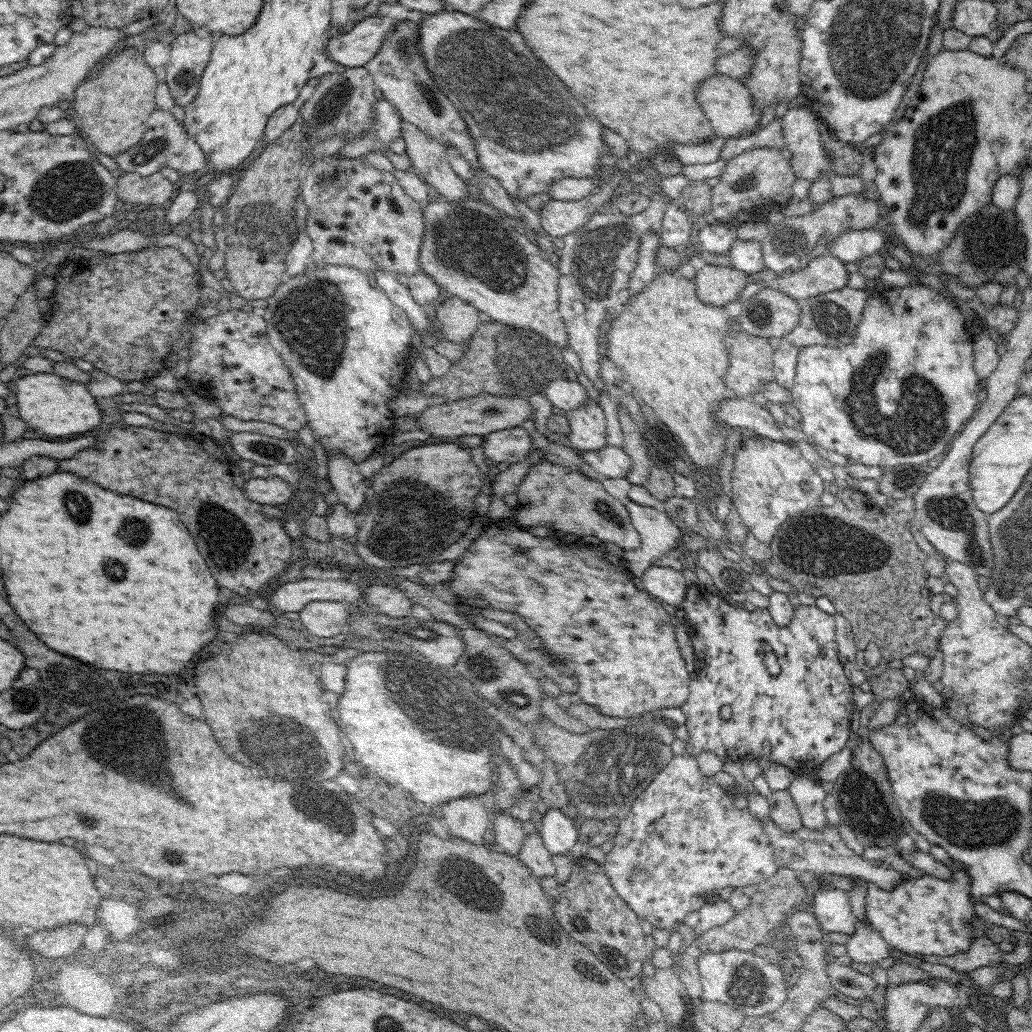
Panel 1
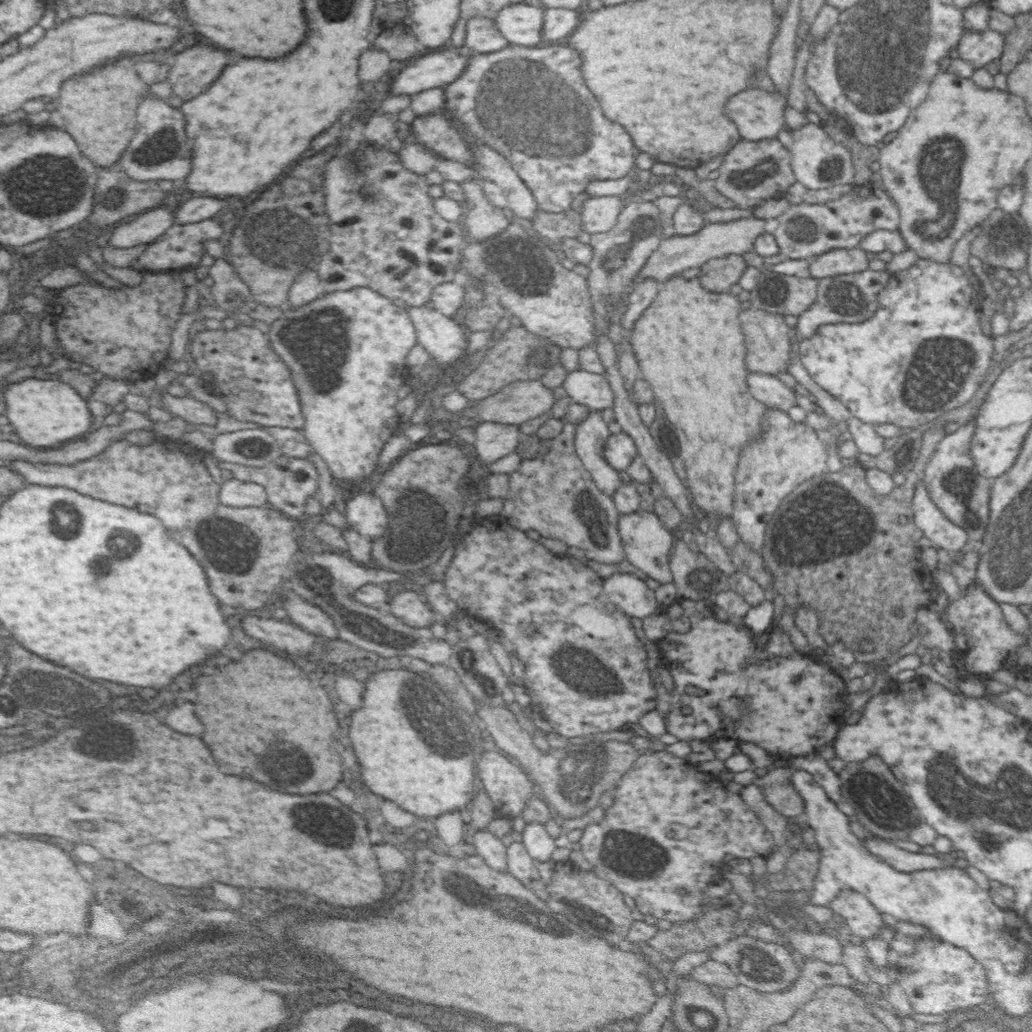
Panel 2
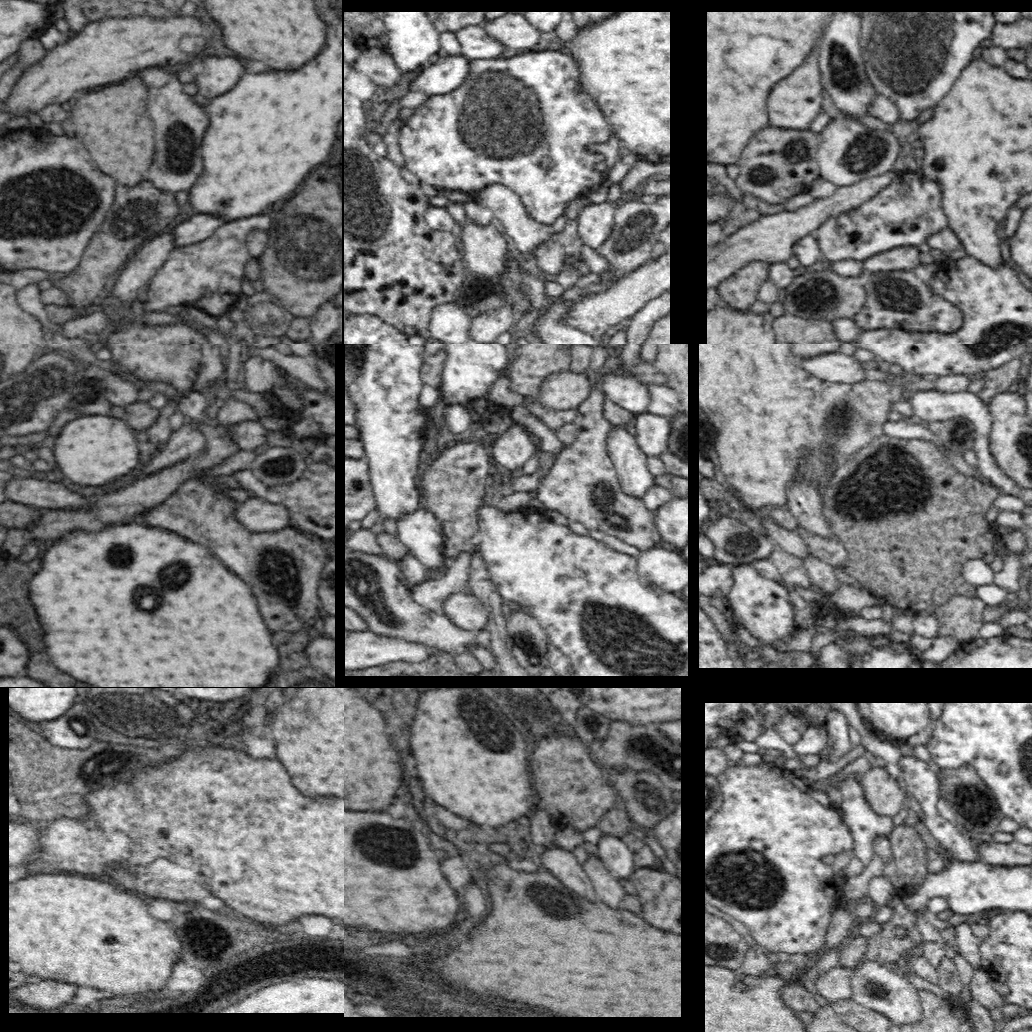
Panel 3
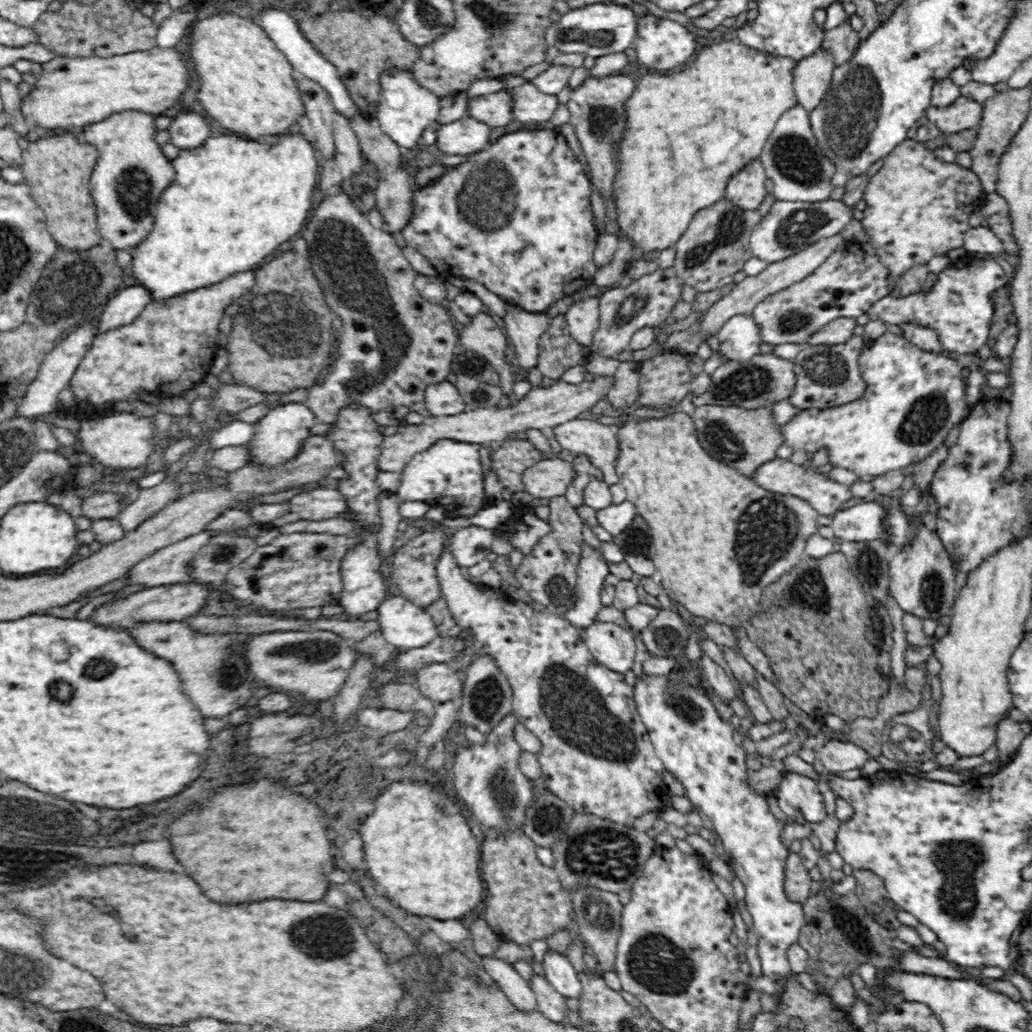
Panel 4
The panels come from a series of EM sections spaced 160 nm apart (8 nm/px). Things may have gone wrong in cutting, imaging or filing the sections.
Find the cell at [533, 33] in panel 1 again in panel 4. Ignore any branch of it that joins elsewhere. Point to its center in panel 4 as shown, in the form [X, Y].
[688, 136]

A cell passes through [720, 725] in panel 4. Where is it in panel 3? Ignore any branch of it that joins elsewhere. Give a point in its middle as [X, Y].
[864, 825]

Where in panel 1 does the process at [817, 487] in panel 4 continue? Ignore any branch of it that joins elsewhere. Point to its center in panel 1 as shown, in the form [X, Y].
[737, 414]

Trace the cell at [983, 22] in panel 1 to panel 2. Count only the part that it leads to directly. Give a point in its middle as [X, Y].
[979, 48]

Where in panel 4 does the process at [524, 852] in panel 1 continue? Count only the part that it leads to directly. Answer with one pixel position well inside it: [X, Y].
[552, 1004]

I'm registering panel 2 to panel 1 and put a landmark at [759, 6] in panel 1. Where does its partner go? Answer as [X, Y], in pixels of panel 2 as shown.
[771, 14]

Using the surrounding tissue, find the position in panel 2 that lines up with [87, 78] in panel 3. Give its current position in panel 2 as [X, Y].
[68, 69]

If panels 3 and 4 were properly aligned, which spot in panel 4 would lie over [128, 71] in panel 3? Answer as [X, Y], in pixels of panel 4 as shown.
[85, 117]

